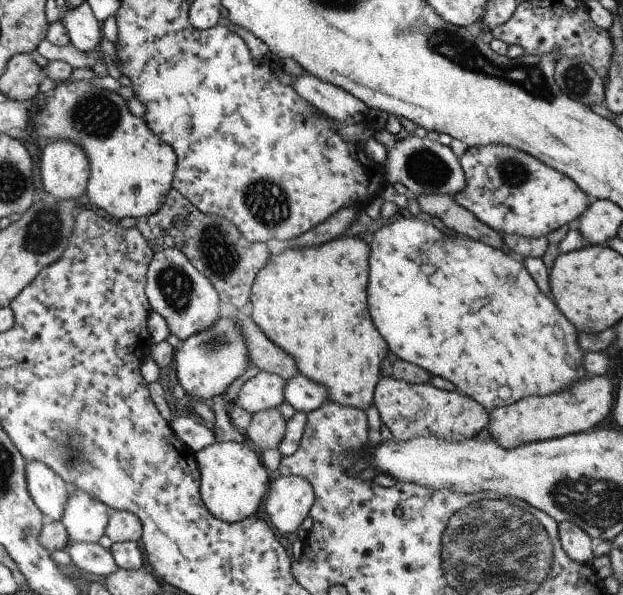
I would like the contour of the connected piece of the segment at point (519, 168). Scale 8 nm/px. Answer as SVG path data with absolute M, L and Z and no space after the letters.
M488 144L468 147L468 150L459 156L460 166L466 176L466 190L462 195L455 196L456 202L470 210L484 224L499 233L516 234L525 237L546 237L558 228L575 223L590 206L588 194L566 174L546 166L538 158L506 146L506 144Z

